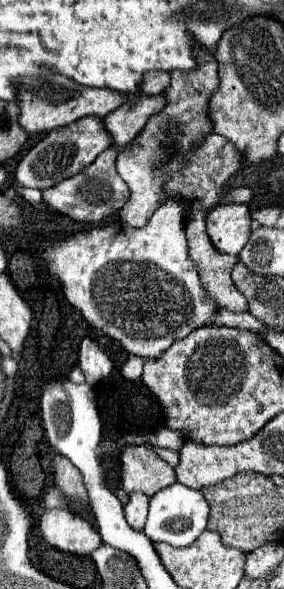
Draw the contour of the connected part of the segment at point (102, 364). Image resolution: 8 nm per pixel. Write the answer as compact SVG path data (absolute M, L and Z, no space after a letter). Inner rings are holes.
M85 336L79 350L79 366L87 376L87 384L95 384L111 374L115 368L111 356L89 336Z

